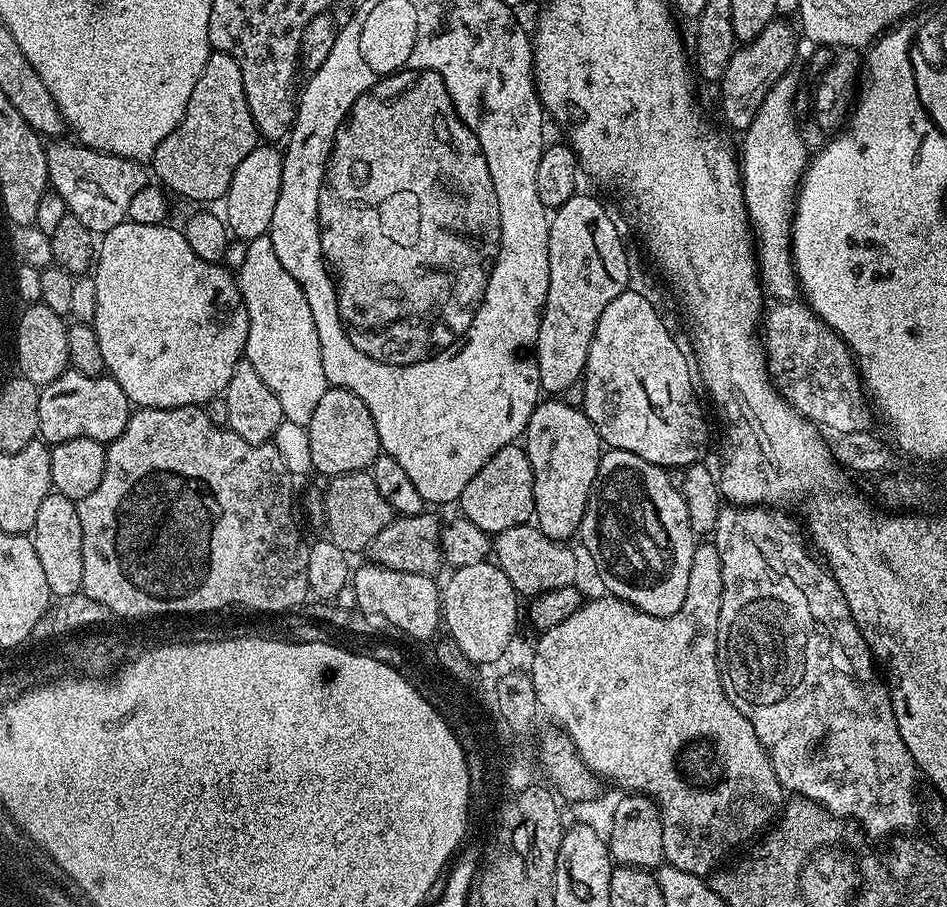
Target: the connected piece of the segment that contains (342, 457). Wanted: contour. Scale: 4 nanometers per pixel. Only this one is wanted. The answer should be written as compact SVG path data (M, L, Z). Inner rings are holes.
M329 386L326 394L318 398L314 418L310 418L306 427L310 438L313 469L317 473L320 471L324 478L371 469L374 461L382 454L374 418L370 418L370 410L366 410L366 402L362 402L358 394L350 394L350 390Z

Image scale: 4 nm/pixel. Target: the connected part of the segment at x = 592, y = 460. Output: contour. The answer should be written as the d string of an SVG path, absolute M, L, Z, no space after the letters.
M544 398L541 399L540 403L537 404L536 408L530 414L530 422L527 428L524 429L522 437L522 447L524 451L528 453L528 457L530 458L530 470L534 474L534 523L536 527L540 528L542 534L546 534L551 540L561 542L571 541L571 536L573 539L580 531L580 523L586 514L586 506L588 505L588 499L592 493L592 487L594 486L594 478L598 474L598 466L600 465L602 455L602 441L598 430L594 430L590 418L586 418L583 407L567 404L562 398Z

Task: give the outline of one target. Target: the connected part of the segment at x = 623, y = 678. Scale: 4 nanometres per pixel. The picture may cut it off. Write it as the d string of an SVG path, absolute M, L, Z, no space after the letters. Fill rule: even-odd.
M697 546L694 550L694 562L690 566L690 586L686 586L686 602L674 614L655 616L638 610L630 602L619 600L611 594L600 594L597 600L585 599L566 622L558 622L550 630L539 633L533 647L533 666L530 677L534 694L537 696L539 711L556 712L556 720L565 736L576 747L576 753L584 757L584 765L601 781L614 784L617 789L627 790L632 794L647 794L660 808L662 818L662 850L666 863L678 870L692 872L701 878L717 871L721 867L720 856L728 856L735 848L743 846L747 840L755 841L765 831L764 827L775 818L784 804L786 793L774 774L774 766L764 753L754 726L726 698L720 681L720 671L716 661L718 646L718 614L722 606L722 562L718 562L718 550L714 546Z

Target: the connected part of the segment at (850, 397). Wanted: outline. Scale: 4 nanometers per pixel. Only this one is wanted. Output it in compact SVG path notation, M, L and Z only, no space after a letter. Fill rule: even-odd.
M799 299L773 303L762 316L762 343L772 383L782 399L794 410L798 410L798 414L802 414L821 429L829 428L832 434L866 432L873 427L871 424L874 412L864 391L857 361L849 350L848 343L833 328L822 323L807 303Z

